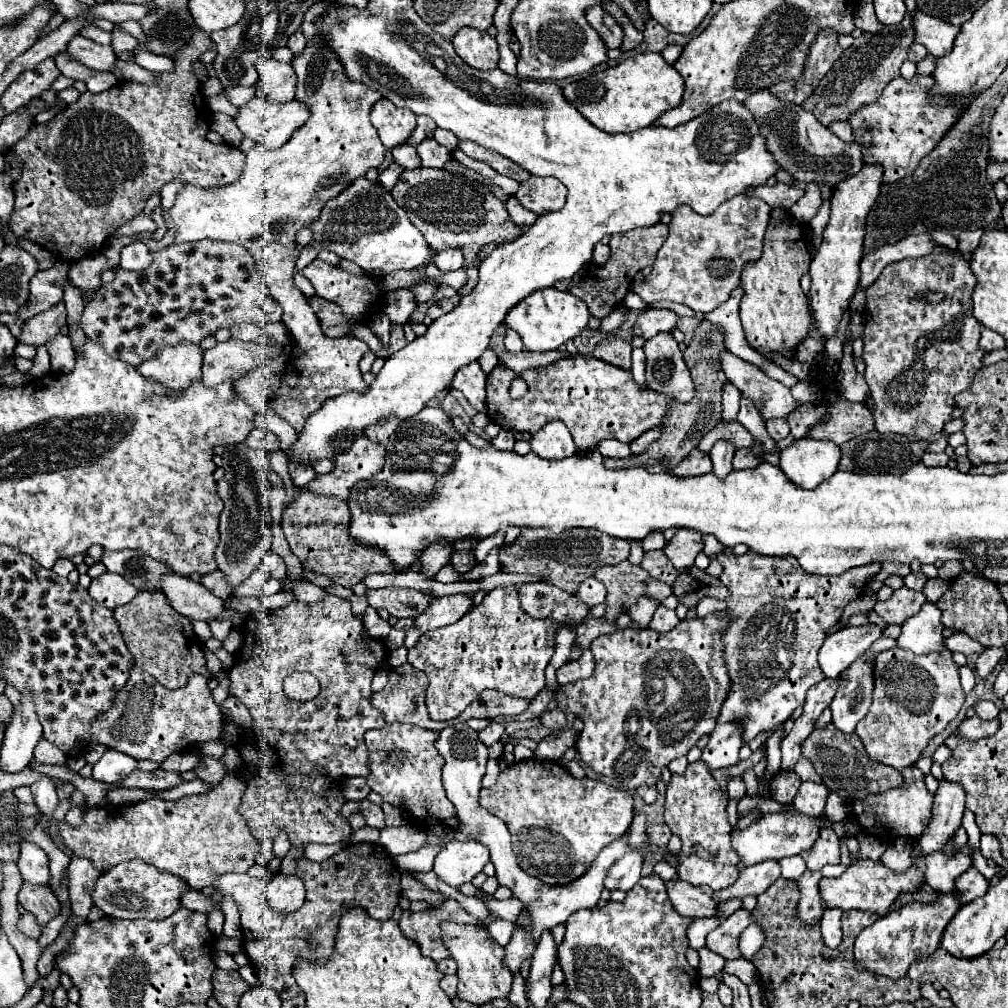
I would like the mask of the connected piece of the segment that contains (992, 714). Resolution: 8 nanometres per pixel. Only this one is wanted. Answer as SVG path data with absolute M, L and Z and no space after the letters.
M977 701L975 711L981 719L997 719L997 715L999 715L999 709L993 701Z

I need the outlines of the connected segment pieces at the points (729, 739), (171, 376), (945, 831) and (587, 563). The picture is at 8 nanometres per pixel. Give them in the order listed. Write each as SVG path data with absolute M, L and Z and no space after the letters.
M727 723L713 729L709 735L709 743L703 749L701 761L713 771L719 767L729 767L739 761L739 749L743 745L741 741L741 729Z
M179 343L179 347L161 347L161 351L157 351L153 359L139 365L139 373L157 379L171 389L185 389L191 385L193 379L201 377L201 363L203 363L203 349L199 343Z
M941 779L933 803L933 819L929 821L929 827L919 841L921 849L925 853L939 851L961 825L963 811L965 811L965 789L961 787L961 783Z
M523 529L511 545L499 547L499 563L503 573L539 573L545 583L553 583L567 593L575 593L581 581L591 577L599 565L617 565L629 557L629 541L613 539L595 531L593 539L579 537L579 529L555 535L549 529Z

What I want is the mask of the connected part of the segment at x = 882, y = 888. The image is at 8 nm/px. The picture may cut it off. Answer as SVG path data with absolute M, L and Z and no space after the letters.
M865 859L849 865L841 877L835 877L835 879L823 877L819 881L819 895L827 907L839 907L843 911L861 909L883 917L901 891L915 891L921 883L923 883L923 873L917 869L909 869L907 873L895 873L887 869L883 863Z

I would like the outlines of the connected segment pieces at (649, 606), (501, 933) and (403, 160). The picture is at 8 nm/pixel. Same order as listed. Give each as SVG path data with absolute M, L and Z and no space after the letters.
M641 597L641 599L629 609L629 617L631 617L631 621L633 621L635 625L647 627L649 621L651 621L651 617L653 617L653 613L655 613L655 609L657 609L657 603L655 603L655 601L651 601L651 599L647 599L647 597Z
M497 919L489 924L488 931L497 943L505 947L511 939L511 935L514 931L514 923Z
M401 145L401 147L393 147L391 153L393 153L395 163L399 163L403 169L417 169L417 167L421 167L421 161L417 157L415 147Z

